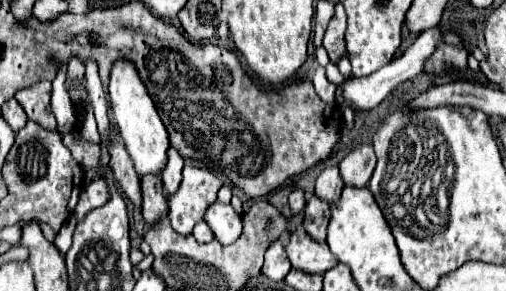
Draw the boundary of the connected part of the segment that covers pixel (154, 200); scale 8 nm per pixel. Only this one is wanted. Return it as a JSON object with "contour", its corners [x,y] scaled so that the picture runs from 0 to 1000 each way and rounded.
{"contour":[[[314,598],[279,605],[279,667],[287,770],[294,777],[294,763],[314,763],[326,749],[326,660]]]}

